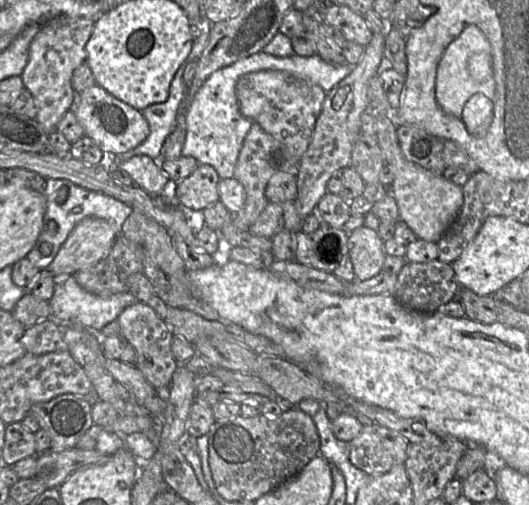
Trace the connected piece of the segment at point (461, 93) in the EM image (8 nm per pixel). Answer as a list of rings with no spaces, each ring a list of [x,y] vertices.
[[[470,24],[447,46],[438,64],[435,86],[437,103],[446,113],[457,118],[462,118],[465,105],[475,94],[483,94],[495,105],[494,75],[475,81],[469,73],[469,59],[476,54],[491,55],[491,45],[484,33],[476,25]]]

